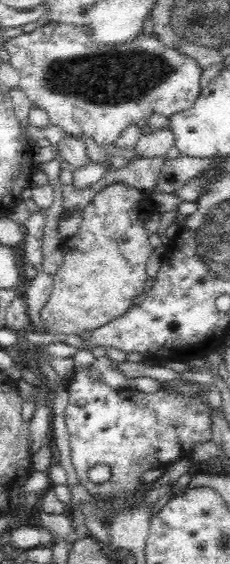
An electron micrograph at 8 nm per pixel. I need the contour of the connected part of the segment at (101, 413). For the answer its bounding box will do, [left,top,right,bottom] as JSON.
[65,366,211,504]

